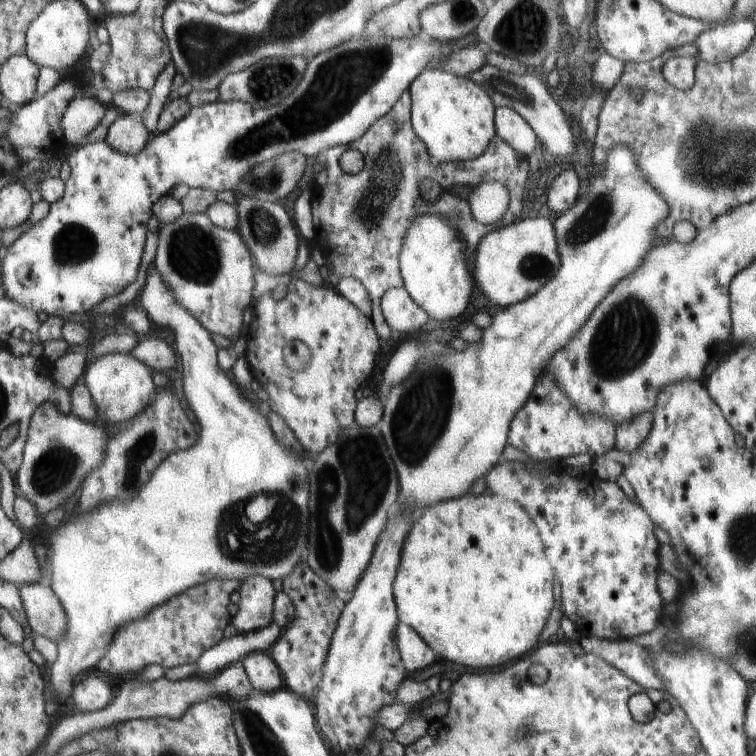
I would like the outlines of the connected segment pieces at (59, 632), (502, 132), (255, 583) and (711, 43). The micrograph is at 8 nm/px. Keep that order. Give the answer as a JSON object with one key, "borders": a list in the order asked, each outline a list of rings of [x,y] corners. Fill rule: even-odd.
{"borders":[[[[39,582],[20,584],[23,607],[34,634],[57,643],[67,631],[67,613],[50,587]]],[[[507,107],[496,108],[496,134],[515,148],[517,152],[524,153],[526,156],[532,155],[536,148],[535,130],[523,119],[523,116],[516,113],[514,109]]],[[[249,576],[243,582],[238,614],[233,620],[238,633],[256,632],[272,624],[276,593],[268,577]]],[[[738,18],[708,26],[694,44],[704,61],[723,63],[743,53],[752,44],[754,37],[752,21]]]]}

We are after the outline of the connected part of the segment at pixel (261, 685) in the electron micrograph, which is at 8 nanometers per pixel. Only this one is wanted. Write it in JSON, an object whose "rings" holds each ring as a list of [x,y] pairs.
{"rings":[[[250,653],[240,663],[254,690],[269,693],[282,688],[281,670],[268,653]]]}

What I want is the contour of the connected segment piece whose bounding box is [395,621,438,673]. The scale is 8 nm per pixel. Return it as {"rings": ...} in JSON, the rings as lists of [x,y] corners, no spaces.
{"rings":[[[398,622],[395,644],[406,672],[418,673],[419,670],[423,671],[424,668],[438,661],[434,651],[425,643],[425,640],[405,622]]]}

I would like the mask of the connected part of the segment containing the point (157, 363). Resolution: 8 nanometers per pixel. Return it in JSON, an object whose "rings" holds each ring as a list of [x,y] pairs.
{"rings":[[[144,338],[129,353],[136,360],[142,361],[147,368],[152,368],[152,371],[156,372],[172,370],[176,366],[176,360],[178,360],[178,354],[173,345],[168,345],[158,338]]]}

